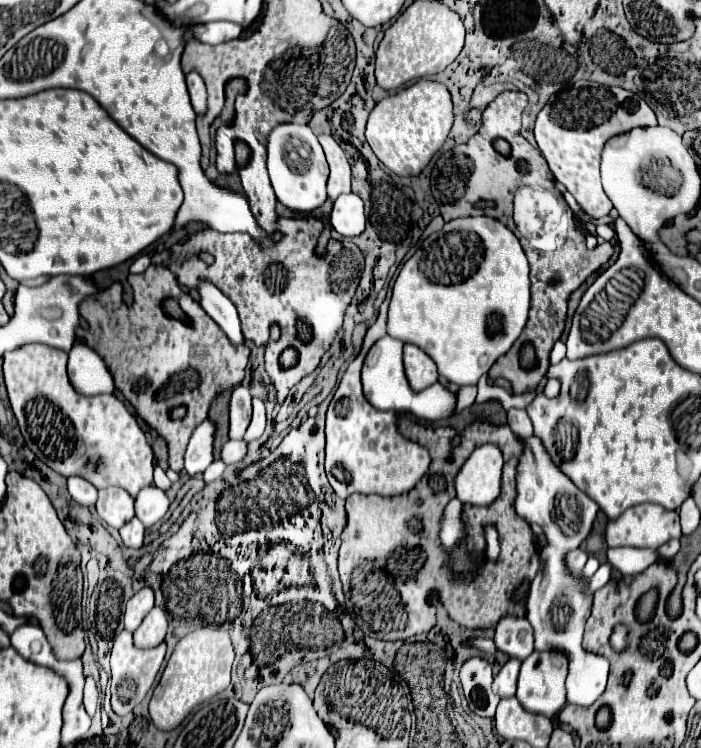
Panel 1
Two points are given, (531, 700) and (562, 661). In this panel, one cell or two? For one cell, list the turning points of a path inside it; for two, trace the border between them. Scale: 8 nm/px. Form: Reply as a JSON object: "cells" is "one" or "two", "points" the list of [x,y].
{"cells":"one","points":[[546,702]]}

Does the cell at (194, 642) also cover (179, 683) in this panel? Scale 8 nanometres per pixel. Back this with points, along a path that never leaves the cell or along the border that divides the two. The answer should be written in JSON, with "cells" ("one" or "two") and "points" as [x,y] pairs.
{"cells":"one","points":[[198,666]]}

